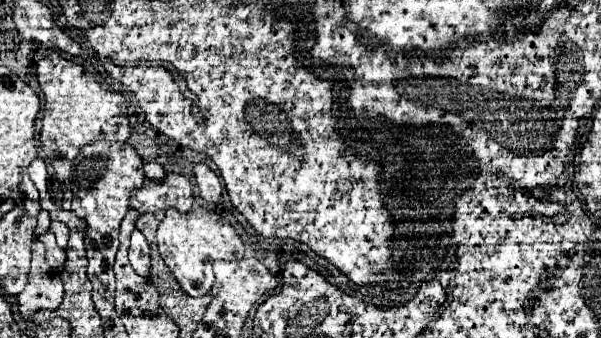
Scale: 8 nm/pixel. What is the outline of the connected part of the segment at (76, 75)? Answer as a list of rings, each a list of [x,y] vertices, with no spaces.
[[[54,51],[38,63],[36,77],[46,99],[46,111],[40,131],[42,151],[54,167],[56,179],[60,183],[70,177],[72,161],[78,157],[84,145],[98,139],[128,141],[130,125],[126,97],[122,93],[104,89],[82,65],[76,65]]]

